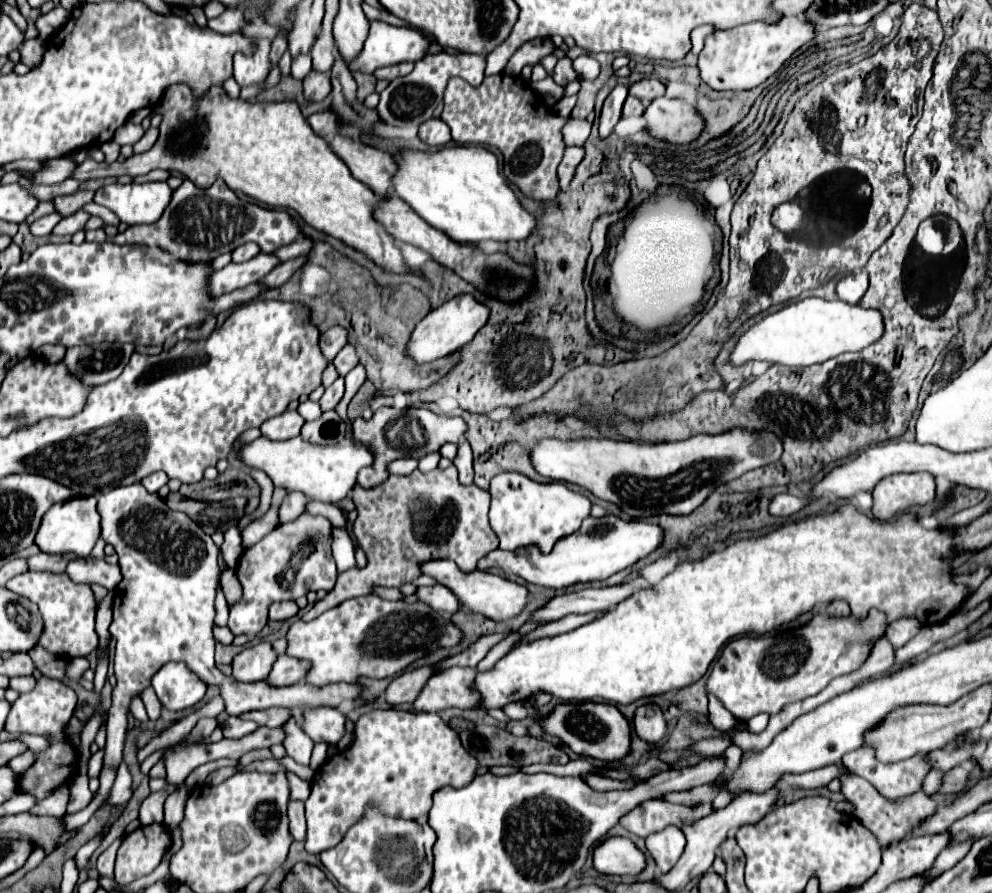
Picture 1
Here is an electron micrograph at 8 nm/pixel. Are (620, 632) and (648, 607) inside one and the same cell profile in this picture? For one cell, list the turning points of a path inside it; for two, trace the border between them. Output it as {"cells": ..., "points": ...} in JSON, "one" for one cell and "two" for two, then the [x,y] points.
{"cells":"one","points":[[636,620]]}

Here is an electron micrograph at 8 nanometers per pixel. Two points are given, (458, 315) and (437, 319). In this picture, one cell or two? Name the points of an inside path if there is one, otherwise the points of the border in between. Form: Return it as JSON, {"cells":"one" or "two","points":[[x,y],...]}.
{"cells":"one","points":[[448,314]]}

